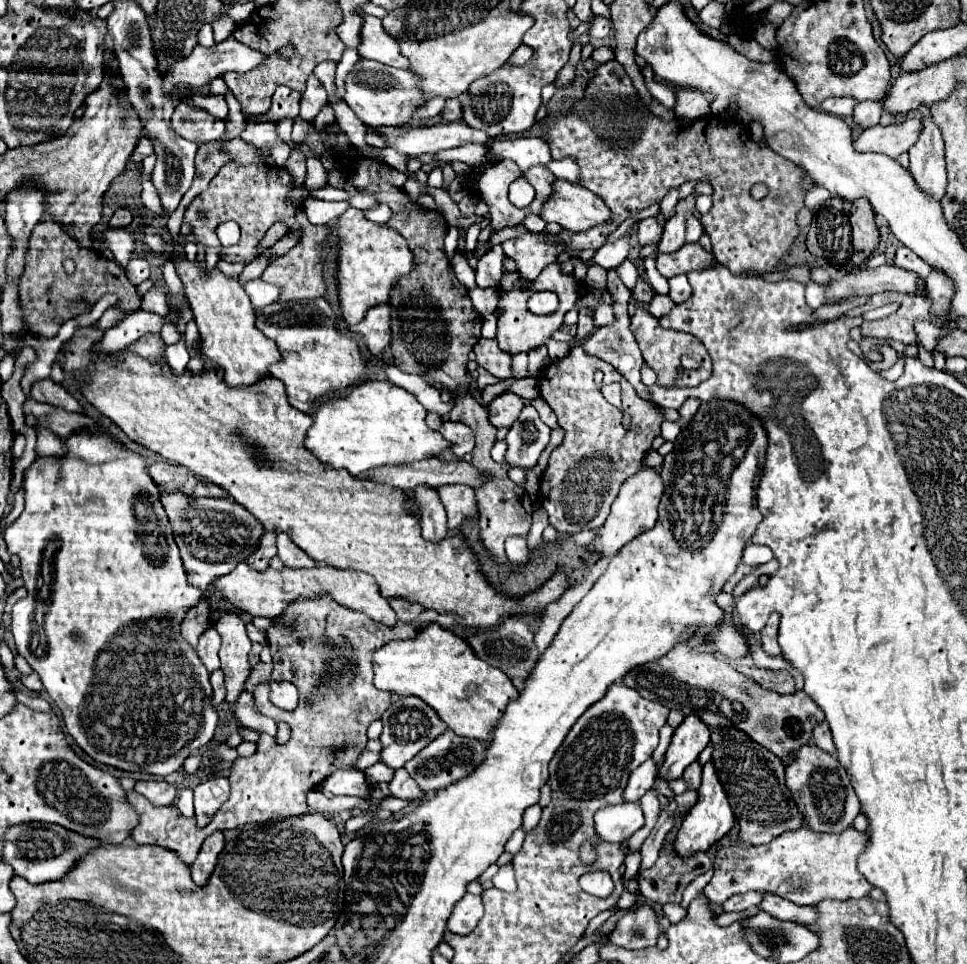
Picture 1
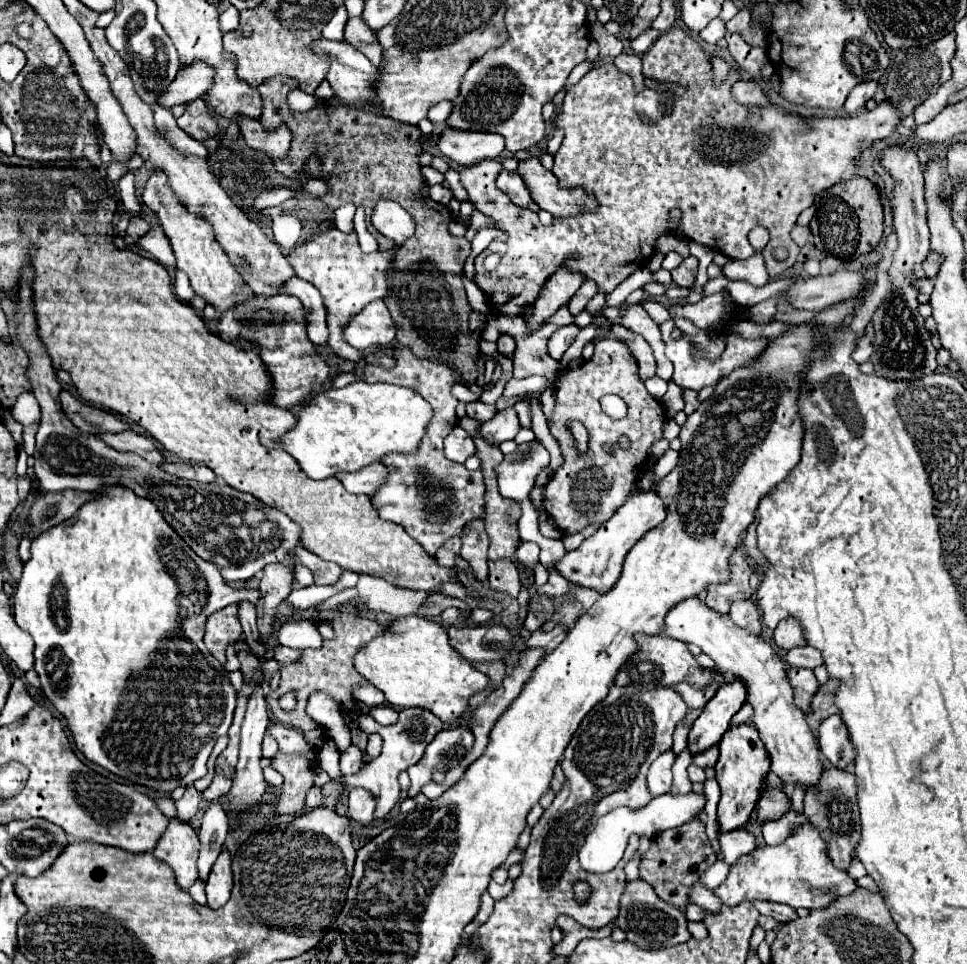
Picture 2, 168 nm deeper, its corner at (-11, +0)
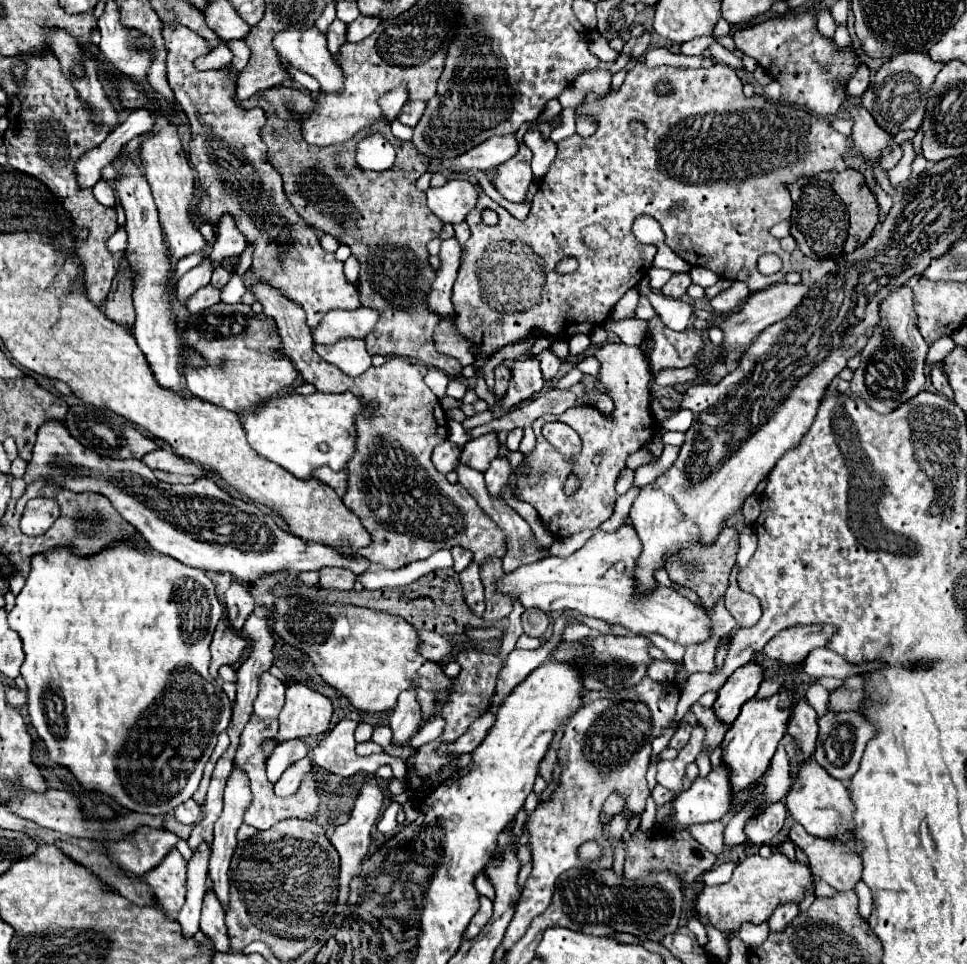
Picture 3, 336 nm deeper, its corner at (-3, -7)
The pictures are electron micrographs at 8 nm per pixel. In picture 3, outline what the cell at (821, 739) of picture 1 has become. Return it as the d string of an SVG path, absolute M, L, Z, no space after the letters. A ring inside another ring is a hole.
M827 709L827 713L819 719L819 737L813 757L829 775L833 775L839 781L845 781L857 773L859 761L865 751L865 743L869 743L873 737L875 737L875 725L871 725L871 721L865 719L861 711L841 713Z

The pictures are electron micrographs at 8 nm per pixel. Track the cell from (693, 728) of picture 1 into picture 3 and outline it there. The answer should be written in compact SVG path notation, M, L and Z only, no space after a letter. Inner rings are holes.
M747 663L739 667L719 689L719 697L713 705L717 717L725 723L733 723L741 711L741 705L755 697L763 679L765 675L759 663Z

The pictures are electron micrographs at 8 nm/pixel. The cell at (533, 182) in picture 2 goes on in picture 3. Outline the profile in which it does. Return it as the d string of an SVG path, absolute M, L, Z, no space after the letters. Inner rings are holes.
M523 139L519 141L521 149L515 157L511 157L509 161L505 161L503 165L495 167L497 175L491 179L493 187L509 201L523 201L527 197L527 189L533 181L533 173L531 173L531 149L523 143Z

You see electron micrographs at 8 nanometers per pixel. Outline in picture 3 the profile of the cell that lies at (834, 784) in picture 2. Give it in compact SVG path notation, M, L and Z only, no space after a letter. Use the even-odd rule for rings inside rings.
M799 823L791 827L789 837L807 853L813 877L825 881L837 891L855 891L863 867L861 859L855 857L853 851L847 851L847 845L813 837Z

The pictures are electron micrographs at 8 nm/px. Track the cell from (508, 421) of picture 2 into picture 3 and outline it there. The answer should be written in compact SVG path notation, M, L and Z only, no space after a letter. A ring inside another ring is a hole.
M487 433L479 439L471 439L461 453L461 463L477 471L487 471L489 463L497 457L499 439L495 433Z

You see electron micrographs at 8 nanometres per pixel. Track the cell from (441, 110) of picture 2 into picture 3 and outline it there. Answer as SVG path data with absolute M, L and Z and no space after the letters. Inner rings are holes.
M417 101L417 103L405 103L401 113L399 113L399 121L403 125L409 125L409 127L415 127L419 117L423 115L425 111L425 101Z

